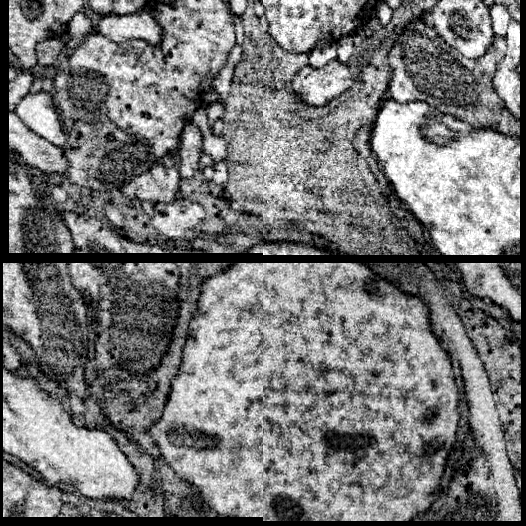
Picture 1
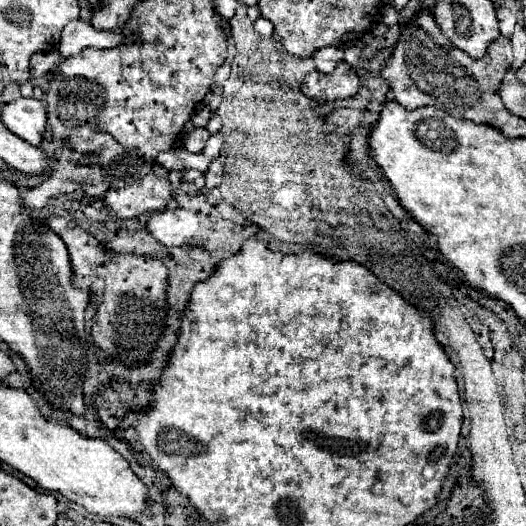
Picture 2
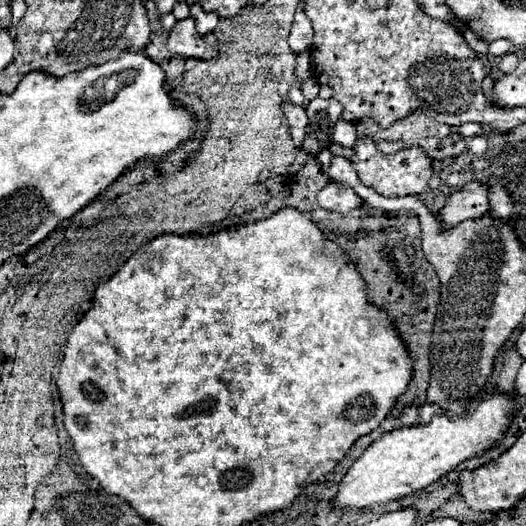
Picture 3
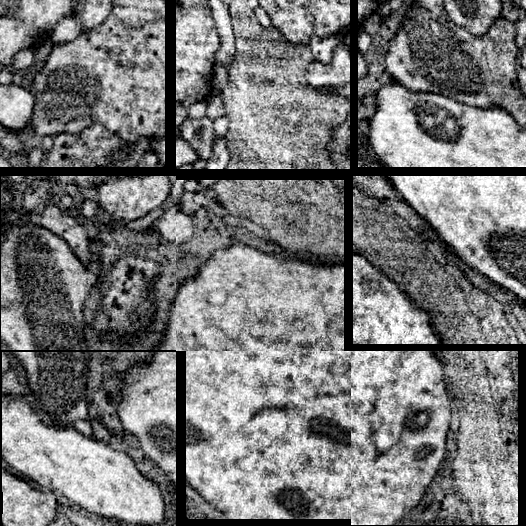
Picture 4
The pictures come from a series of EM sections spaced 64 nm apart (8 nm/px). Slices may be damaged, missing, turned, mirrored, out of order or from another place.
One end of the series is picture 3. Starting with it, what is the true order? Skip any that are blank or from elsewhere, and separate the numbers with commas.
3, 4, 2, 1

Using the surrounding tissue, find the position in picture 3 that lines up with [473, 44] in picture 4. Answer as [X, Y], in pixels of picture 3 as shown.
[61, 20]

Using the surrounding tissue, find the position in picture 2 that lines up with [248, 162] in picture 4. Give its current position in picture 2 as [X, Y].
[249, 169]

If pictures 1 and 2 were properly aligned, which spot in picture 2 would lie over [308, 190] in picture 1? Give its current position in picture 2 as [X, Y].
[314, 198]

